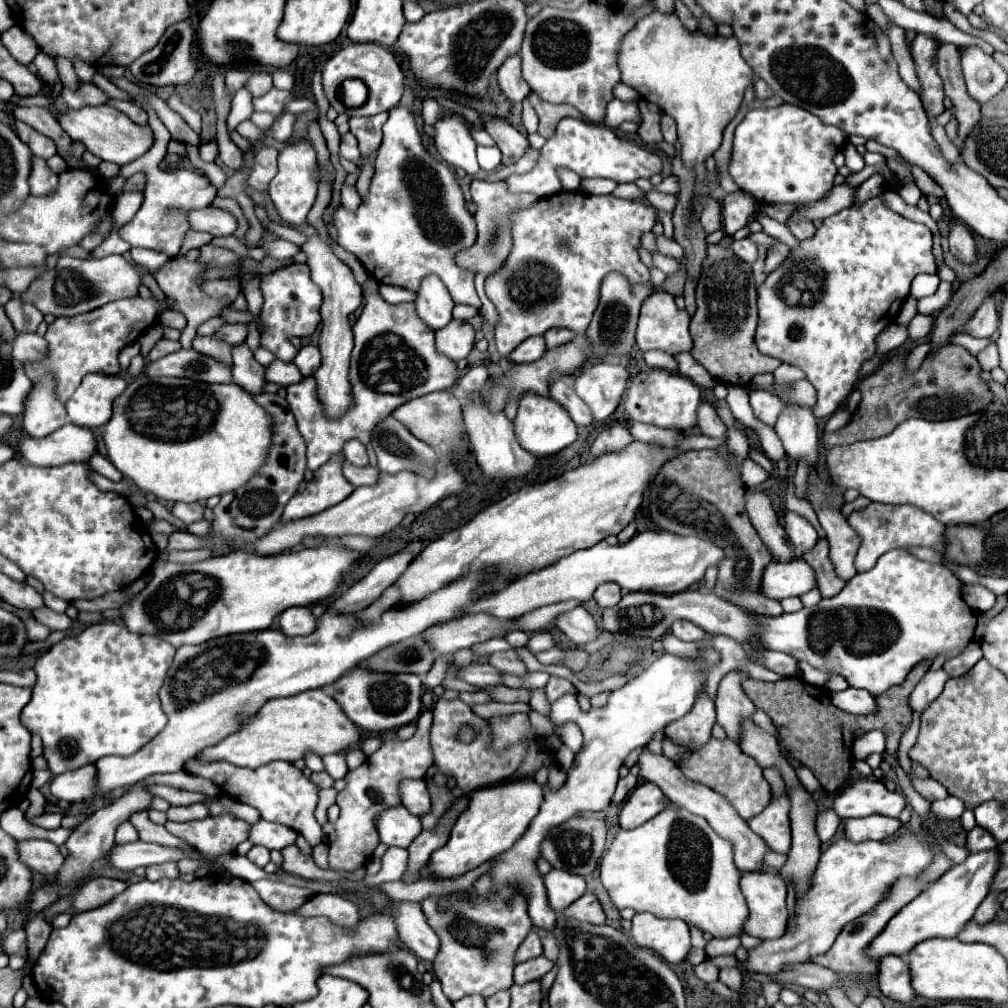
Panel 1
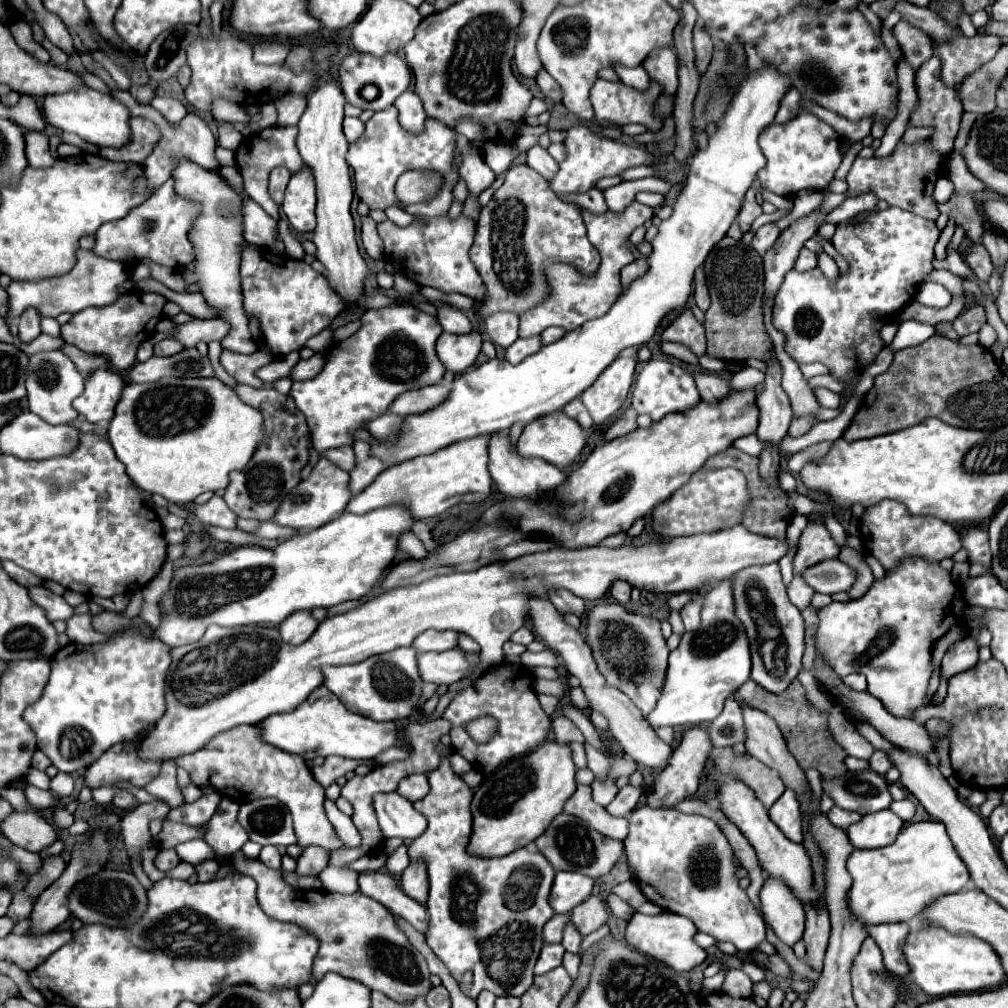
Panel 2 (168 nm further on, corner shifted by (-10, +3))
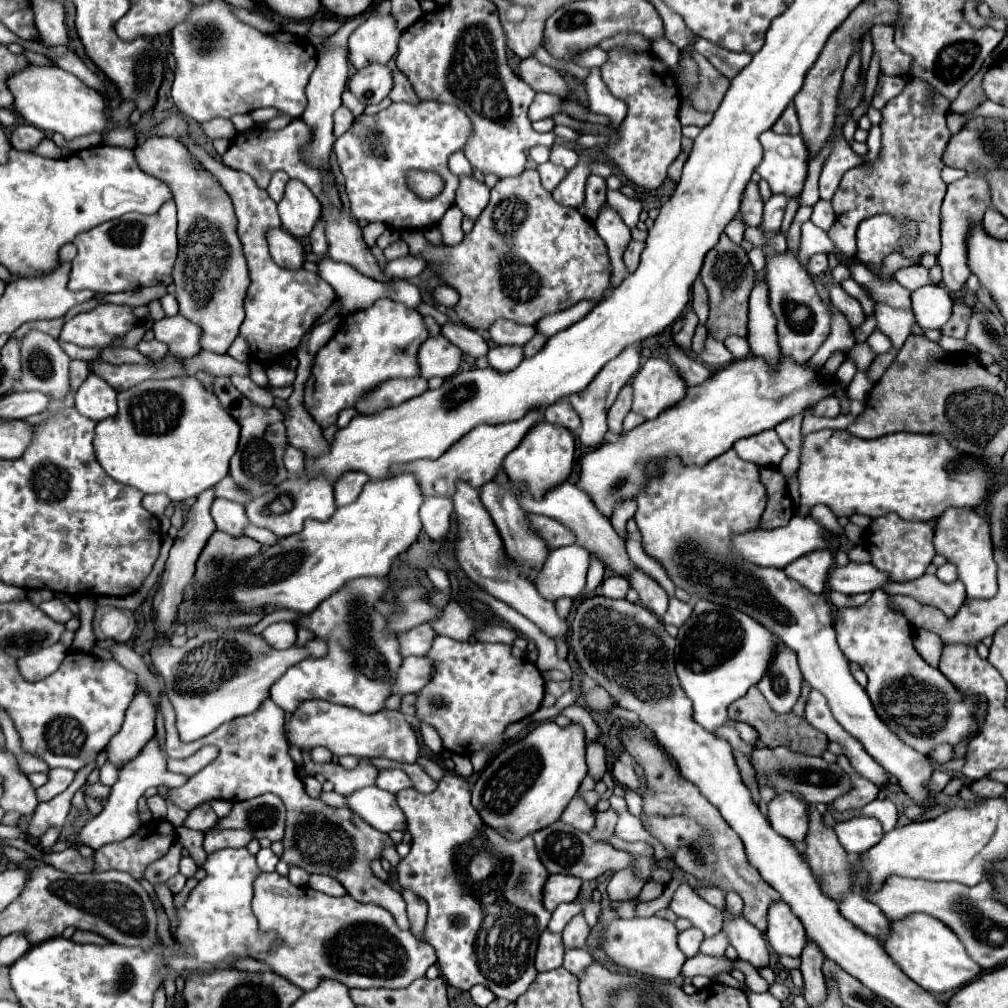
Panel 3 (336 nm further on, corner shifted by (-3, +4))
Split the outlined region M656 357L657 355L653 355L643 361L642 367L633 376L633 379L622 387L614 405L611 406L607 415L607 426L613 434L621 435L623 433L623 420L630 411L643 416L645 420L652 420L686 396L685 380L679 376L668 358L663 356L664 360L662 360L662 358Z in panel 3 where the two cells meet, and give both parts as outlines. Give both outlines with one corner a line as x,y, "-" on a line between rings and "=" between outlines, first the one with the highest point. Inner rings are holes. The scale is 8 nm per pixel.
668,358
644,360
642,367
631,379
633,404
631,411
643,416
645,420
657,418
686,396
687,384
671,365
=
629,382
622,387
614,405
611,406
607,415
607,426
613,434
621,435
623,433
623,420
631,411
633,404
633,387

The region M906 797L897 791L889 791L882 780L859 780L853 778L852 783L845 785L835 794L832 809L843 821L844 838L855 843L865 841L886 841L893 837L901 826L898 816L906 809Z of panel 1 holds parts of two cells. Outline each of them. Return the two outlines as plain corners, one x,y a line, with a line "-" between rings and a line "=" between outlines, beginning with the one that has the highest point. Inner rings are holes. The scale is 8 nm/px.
853,778
852,783
845,785
835,794
832,809
837,812
842,821
849,818
864,818
864,816
880,815
898,818
899,813
906,809
906,797
897,791
889,791
882,780
859,780
=
871,815
864,818
845,819
844,838
855,843
865,841
886,841
893,837
901,826
898,818

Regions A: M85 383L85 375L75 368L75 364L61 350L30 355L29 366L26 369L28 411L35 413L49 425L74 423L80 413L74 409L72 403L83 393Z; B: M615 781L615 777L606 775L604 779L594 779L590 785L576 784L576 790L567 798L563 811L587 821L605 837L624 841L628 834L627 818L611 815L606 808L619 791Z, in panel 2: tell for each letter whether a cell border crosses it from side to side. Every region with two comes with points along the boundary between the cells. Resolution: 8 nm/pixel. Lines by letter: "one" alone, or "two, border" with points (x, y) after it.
A: one
B: two, border (590, 785), (591, 797), (605, 808)

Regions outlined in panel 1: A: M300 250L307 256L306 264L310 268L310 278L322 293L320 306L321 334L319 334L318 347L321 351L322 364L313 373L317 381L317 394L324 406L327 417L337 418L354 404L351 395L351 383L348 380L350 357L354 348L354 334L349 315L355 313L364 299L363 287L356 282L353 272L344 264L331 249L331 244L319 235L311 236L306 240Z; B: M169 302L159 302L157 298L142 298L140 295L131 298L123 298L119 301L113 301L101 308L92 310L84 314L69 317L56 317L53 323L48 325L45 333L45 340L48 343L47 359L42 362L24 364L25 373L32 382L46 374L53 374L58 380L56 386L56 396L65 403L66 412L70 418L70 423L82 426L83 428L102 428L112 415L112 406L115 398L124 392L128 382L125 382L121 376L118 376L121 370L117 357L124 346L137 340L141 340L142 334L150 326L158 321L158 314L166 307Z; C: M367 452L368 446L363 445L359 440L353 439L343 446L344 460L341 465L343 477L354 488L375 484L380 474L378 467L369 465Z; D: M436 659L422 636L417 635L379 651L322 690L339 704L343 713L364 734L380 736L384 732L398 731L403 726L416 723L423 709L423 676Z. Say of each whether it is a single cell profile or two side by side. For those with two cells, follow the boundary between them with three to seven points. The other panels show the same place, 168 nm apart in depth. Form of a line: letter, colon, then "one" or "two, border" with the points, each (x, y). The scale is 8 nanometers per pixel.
A: one
B: two, border (117, 375), (99, 372), (87, 373), (66, 403)
C: two, border (344, 459), (347, 459), (355, 466), (362, 467), (368, 465)
D: two, border (361, 664), (370, 668), (377, 668), (380, 671), (409, 672), (422, 676)

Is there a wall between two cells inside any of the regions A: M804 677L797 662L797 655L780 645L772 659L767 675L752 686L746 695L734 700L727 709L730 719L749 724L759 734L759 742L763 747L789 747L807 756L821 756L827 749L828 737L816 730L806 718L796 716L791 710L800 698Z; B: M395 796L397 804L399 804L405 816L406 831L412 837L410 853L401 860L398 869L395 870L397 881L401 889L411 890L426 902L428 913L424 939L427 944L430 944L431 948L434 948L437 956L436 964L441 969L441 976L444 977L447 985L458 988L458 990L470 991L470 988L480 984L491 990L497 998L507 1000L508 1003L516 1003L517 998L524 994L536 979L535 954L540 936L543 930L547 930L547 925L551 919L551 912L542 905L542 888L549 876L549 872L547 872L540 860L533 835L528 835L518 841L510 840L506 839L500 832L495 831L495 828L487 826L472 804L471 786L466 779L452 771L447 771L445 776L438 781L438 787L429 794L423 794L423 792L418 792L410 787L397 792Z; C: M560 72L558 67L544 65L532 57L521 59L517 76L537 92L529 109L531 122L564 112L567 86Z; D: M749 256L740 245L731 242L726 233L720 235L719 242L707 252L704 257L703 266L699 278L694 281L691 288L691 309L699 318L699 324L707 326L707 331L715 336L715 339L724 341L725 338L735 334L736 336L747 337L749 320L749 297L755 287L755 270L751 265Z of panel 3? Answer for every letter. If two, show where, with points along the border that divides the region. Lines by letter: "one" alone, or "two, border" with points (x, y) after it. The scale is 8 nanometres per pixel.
A: two, border (757, 685), (767, 703), (777, 713), (781, 714), (791, 711)
B: one
C: two, border (537, 93), (540, 91), (556, 93), (564, 99)
D: two, border (699, 276), (708, 295), (708, 317), (706, 324)

